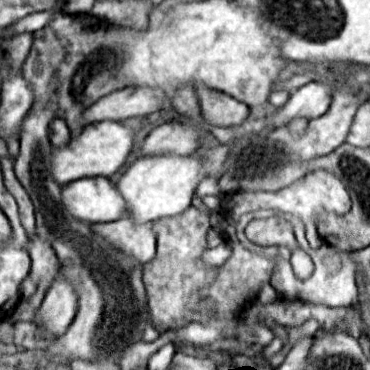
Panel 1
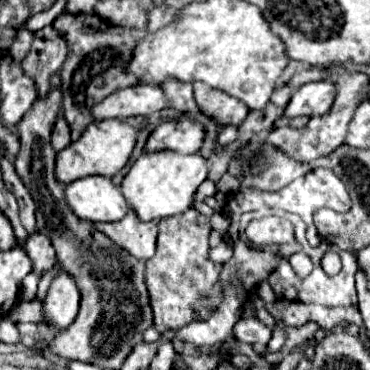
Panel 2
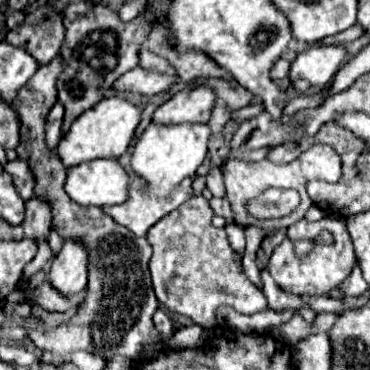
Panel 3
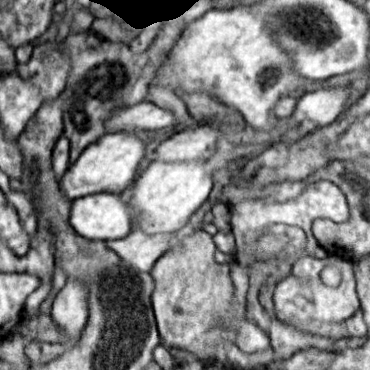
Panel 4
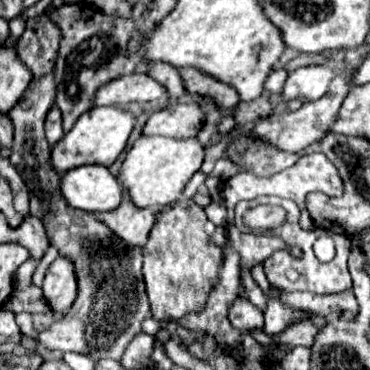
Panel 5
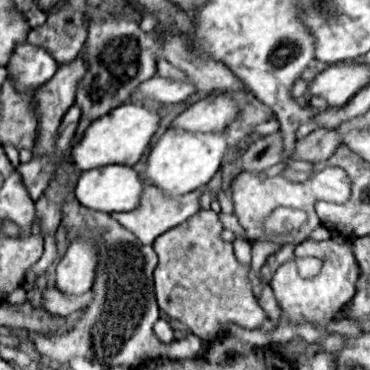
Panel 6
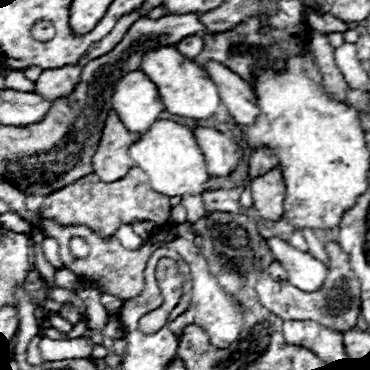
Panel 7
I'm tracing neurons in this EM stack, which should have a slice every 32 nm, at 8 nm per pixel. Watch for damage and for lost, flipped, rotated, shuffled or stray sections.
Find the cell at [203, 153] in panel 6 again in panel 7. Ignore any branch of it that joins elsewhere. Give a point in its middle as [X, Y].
[175, 165]

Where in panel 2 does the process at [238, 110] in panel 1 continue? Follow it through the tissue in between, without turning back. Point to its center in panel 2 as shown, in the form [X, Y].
[225, 111]

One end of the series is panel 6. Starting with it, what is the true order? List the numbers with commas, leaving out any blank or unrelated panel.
6, 3, 4, 5, 2, 1, 7

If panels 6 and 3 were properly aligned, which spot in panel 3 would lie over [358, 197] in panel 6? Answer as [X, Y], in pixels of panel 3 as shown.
[347, 174]

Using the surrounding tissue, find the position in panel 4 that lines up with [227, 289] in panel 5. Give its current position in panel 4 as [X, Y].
[235, 316]

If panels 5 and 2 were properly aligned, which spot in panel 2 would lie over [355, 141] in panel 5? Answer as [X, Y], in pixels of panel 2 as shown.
[363, 155]

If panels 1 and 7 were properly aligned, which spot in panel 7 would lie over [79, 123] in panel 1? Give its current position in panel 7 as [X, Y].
[206, 64]

